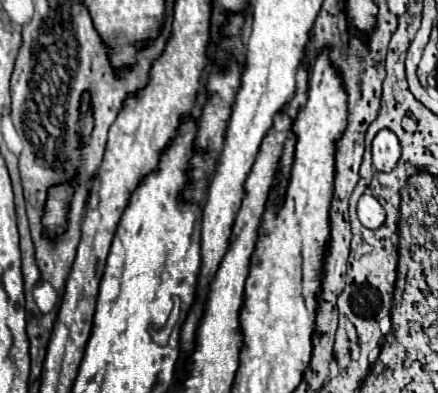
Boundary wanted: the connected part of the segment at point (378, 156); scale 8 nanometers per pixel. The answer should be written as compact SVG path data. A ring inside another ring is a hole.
M381 130L373 140L373 166L379 172L391 172L401 158L401 144L391 130Z

